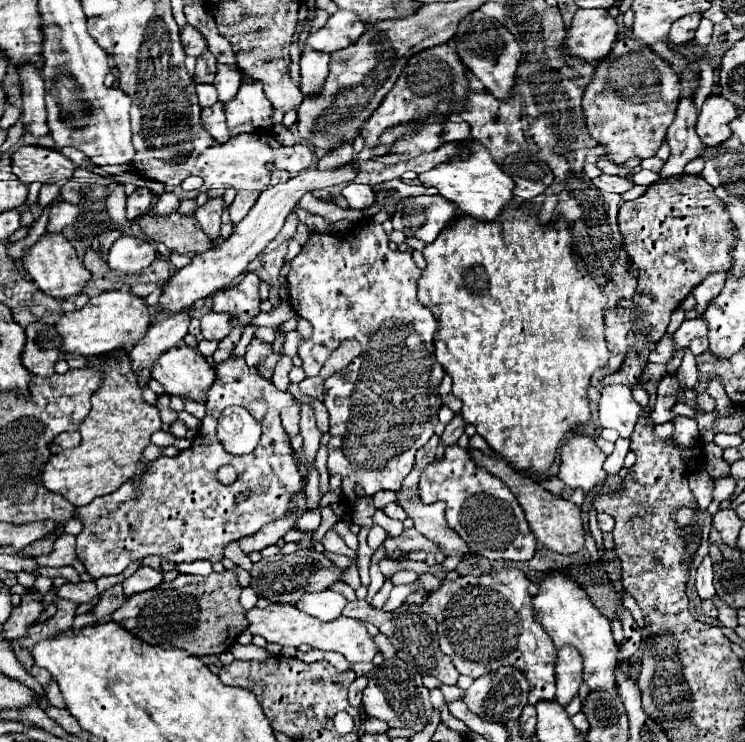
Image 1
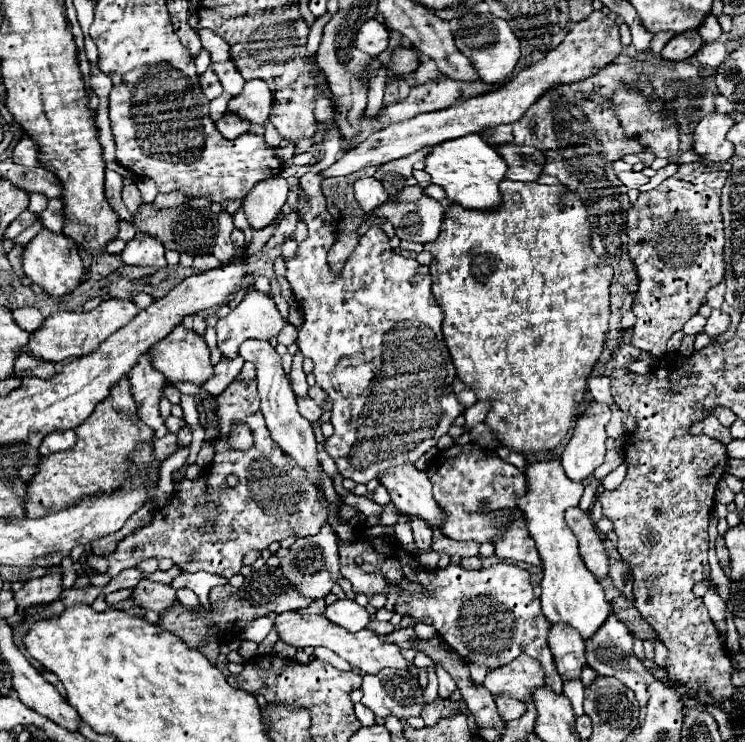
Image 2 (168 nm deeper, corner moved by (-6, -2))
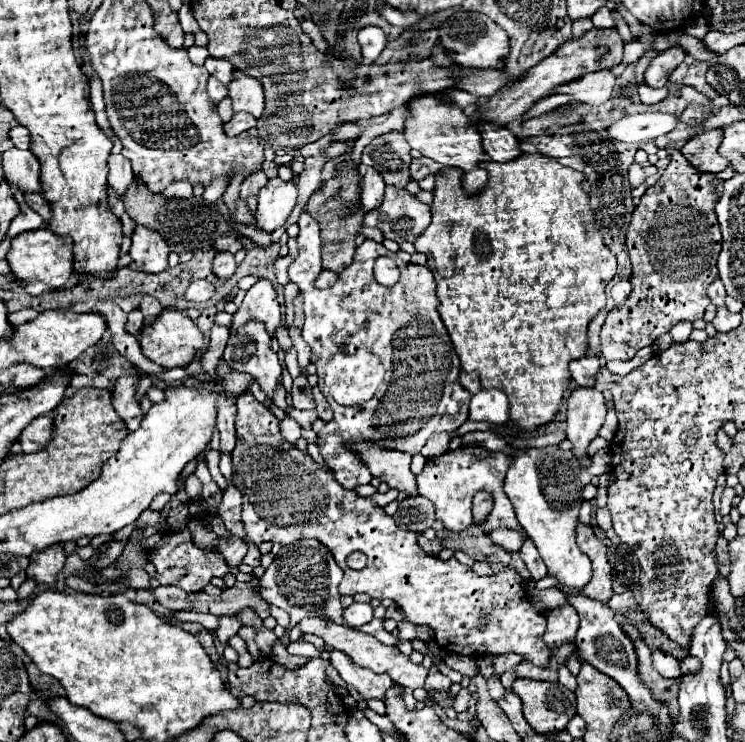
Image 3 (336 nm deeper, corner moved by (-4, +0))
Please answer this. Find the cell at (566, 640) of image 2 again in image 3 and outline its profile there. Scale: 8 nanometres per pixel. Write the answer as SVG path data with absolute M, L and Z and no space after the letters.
M569 604L557 606L547 612L547 630L543 634L545 644L553 650L555 646L573 640L579 628L579 616L577 610Z

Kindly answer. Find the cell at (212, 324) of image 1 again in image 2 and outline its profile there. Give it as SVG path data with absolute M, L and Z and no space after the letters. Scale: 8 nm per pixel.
M251 292L247 294L241 304L237 308L233 308L225 318L217 320L217 346L221 350L221 354L225 358L235 358L239 352L241 342L249 340L249 338L257 338L257 340L269 340L271 336L277 336L281 332L281 328L285 326L283 316L279 314L279 310L275 308L275 302L269 294L261 294L261 292Z

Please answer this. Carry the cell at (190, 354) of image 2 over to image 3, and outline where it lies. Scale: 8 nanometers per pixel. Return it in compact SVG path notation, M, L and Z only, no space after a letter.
M163 308L163 312L151 324L143 326L139 344L141 344L143 354L149 360L153 360L155 364L159 364L163 368L177 368L177 366L183 368L193 360L195 352L199 352L203 348L203 334L185 312L181 312L177 308Z

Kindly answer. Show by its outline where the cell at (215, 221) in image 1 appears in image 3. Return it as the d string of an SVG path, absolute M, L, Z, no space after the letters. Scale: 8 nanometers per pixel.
M217 252L215 260L213 260L213 272L221 280L227 280L227 278L233 276L233 272L235 272L235 258L231 256L231 252Z

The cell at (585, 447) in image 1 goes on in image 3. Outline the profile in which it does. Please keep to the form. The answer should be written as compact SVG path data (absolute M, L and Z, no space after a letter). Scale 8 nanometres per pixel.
M577 386L567 400L567 438L573 444L573 452L581 466L589 464L591 458L585 456L589 442L597 436L607 408L603 394L595 388Z

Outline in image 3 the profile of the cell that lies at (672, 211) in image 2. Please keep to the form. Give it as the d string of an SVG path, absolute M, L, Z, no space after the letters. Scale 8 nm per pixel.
M679 150L671 152L667 170L655 186L647 188L627 228L625 244L633 264L633 290L621 304L617 304L609 312L605 320L605 326L601 330L601 356L605 360L631 360L639 348L651 346L677 322L693 322L703 318L703 312L711 302L707 296L707 286L717 276L717 256L721 252L721 230L715 216L715 204L719 200L721 188L723 182L717 180L715 174L701 174L691 168L691 164Z

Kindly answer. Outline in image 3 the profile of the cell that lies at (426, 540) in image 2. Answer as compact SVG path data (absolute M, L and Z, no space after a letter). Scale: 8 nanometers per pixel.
M409 496L399 502L399 510L393 518L403 530L425 532L435 522L435 506L423 496Z

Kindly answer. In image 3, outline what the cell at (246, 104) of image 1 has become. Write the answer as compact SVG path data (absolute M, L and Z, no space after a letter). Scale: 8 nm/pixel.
M235 70L229 84L229 98L233 100L235 112L249 112L255 118L263 114L263 88L261 82L253 76L245 76Z

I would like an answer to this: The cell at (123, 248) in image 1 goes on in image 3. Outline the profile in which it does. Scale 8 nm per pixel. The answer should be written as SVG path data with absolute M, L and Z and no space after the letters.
M137 226L131 238L133 238L133 244L129 250L129 256L131 256L129 268L149 272L149 274L167 270L169 246L159 232L149 230L145 226Z

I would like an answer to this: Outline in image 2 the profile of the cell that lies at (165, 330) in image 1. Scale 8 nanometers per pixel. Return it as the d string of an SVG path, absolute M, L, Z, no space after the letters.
M145 354L127 376L131 380L131 394L139 406L139 418L155 430L157 438L163 438L167 434L167 428L159 414L159 398L165 388L163 374L153 370L151 356Z

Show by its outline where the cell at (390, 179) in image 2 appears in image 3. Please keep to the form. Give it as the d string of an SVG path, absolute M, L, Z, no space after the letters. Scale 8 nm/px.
M393 130L375 138L369 146L365 146L361 154L361 162L365 166L377 168L385 178L385 184L395 188L405 188L409 178L409 144L401 132Z

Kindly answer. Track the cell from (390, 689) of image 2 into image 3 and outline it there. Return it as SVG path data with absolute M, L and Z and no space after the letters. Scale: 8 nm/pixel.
M331 650L329 654L331 654L329 656L331 666L339 672L339 676L343 678L345 684L351 684L361 694L361 698L379 698L379 700L383 700L385 692L393 686L393 682L387 674L375 674L369 668L361 668L345 652Z

